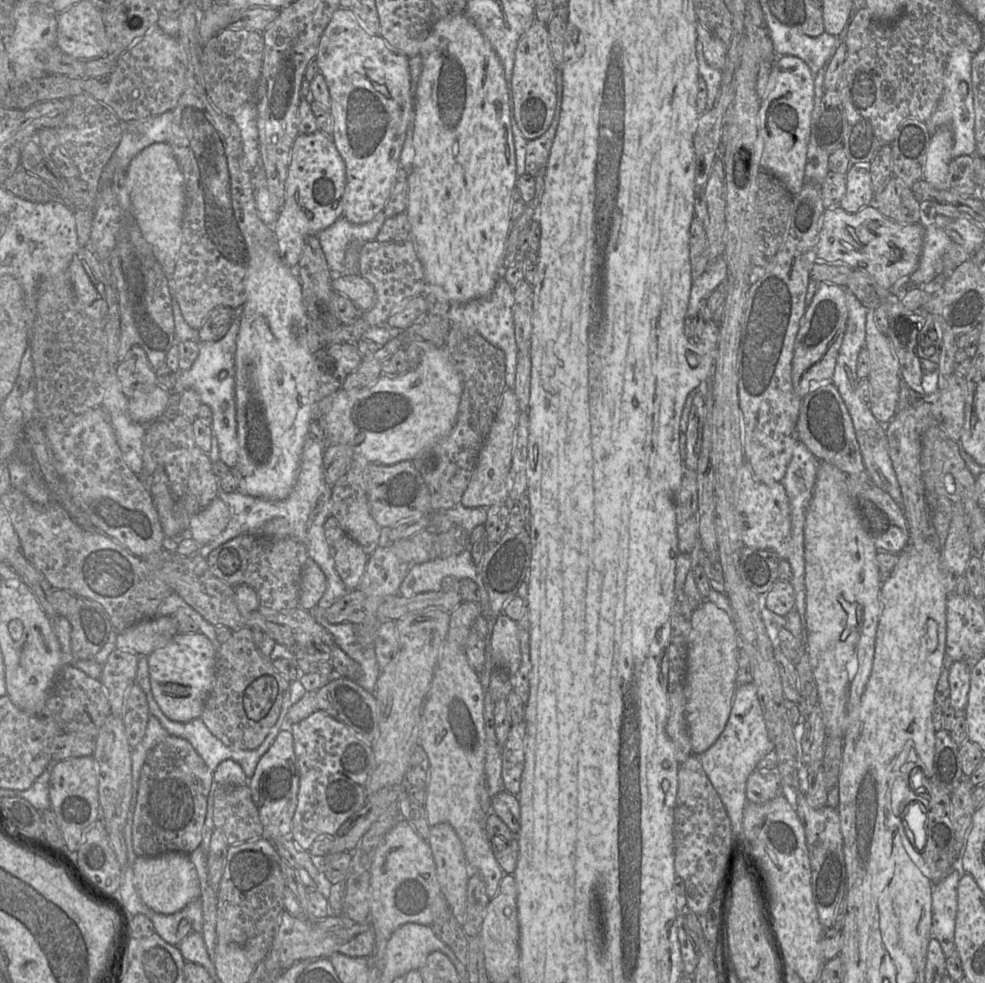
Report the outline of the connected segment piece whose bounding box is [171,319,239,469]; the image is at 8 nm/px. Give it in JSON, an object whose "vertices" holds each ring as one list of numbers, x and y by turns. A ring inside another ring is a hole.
{"vertices":[[233,320,224,337,213,342,199,343,199,354,187,371,179,372,171,393,180,393,186,389,194,390,200,397,201,403,212,411,211,429,219,445,220,460,230,469,237,463,237,423,234,396,235,387,235,352,236,339,239,331,238,320]]}

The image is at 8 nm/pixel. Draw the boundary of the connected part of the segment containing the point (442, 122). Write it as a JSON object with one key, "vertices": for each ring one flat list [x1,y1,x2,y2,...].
{"vertices":[[450,13,439,19,432,27,424,41,419,56,422,60,422,70,413,93,414,117,412,122,413,146,415,155,412,166,407,172,408,205,406,214,410,223,411,239,414,242,417,255,424,269,427,291,433,291,439,299,450,303,463,304,469,301,488,297,494,290,497,281,505,270,503,256,508,235,512,227,510,208,516,190,516,155,511,125,511,99,503,65,488,40,466,13]]}

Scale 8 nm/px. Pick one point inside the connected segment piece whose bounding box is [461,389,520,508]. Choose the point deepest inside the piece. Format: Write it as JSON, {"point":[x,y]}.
{"point":[488,486]}

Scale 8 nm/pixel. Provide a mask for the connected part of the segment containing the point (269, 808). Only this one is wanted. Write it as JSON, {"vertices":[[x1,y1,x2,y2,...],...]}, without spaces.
{"vertices":[[281,730,269,750,262,756,255,772,247,781,263,826,263,837,270,841,288,838,292,831,292,819,298,803,300,771,294,753,293,736]]}

